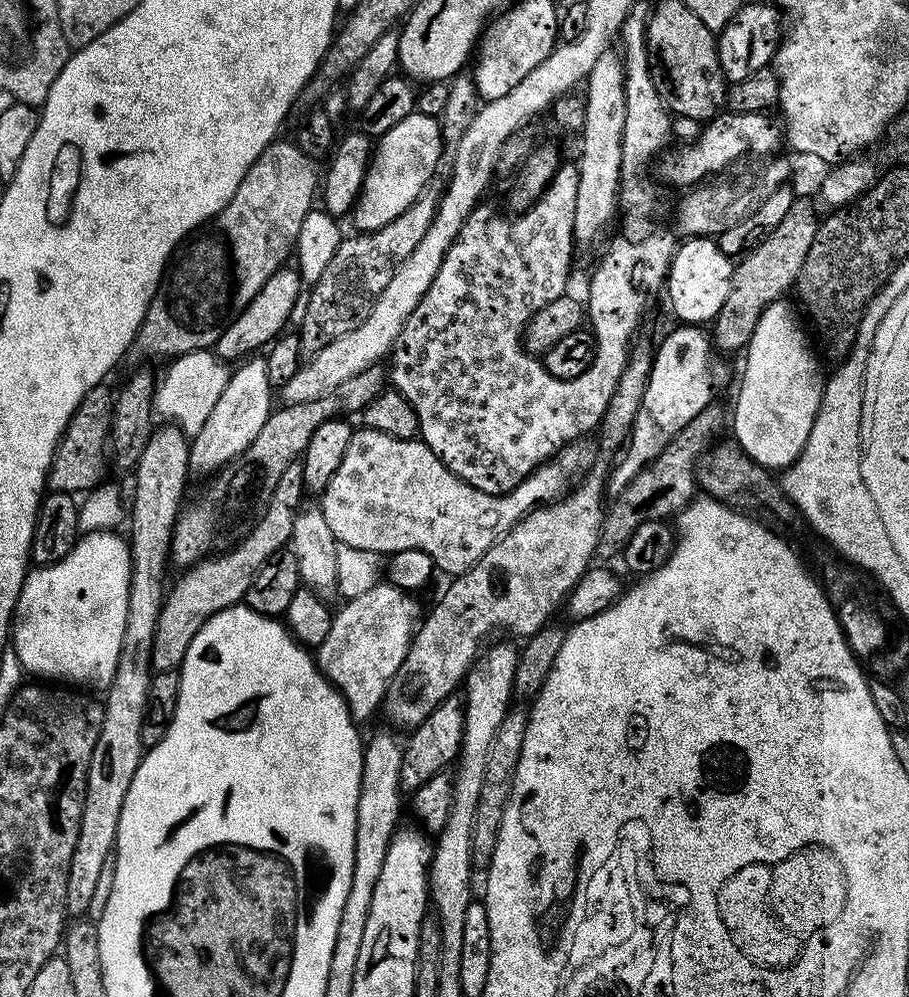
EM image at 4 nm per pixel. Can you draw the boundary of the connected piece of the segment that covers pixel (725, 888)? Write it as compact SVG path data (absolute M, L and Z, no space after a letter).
M824 850L824 854L820 852L814 854L814 856L822 856L818 860L792 860L792 862L784 860L782 864L754 859L752 864L739 864L732 878L720 879L718 892L722 892L720 906L724 920L728 922L730 930L734 932L734 938L746 952L782 970L794 972L802 966L804 952L810 940L814 938L814 934L820 932L820 928L826 928L842 918L842 900L838 900L826 888L836 888L846 876L838 868L840 864L834 864L834 860L828 854L832 852Z

